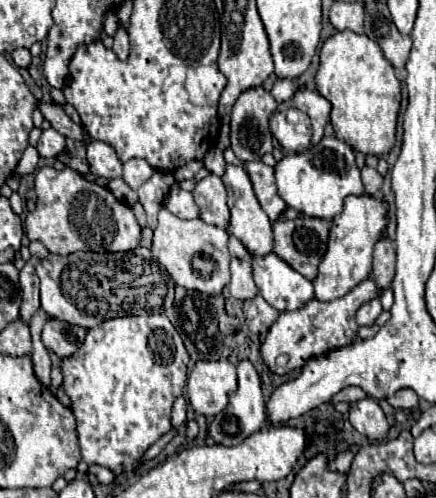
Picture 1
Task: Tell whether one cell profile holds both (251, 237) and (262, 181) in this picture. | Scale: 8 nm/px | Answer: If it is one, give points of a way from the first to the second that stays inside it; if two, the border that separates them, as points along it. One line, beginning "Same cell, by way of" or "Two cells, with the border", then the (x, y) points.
Two cells, with the border (243, 165), (249, 173), (257, 200), (259, 200), (261, 208), (267, 213), (272, 223)

